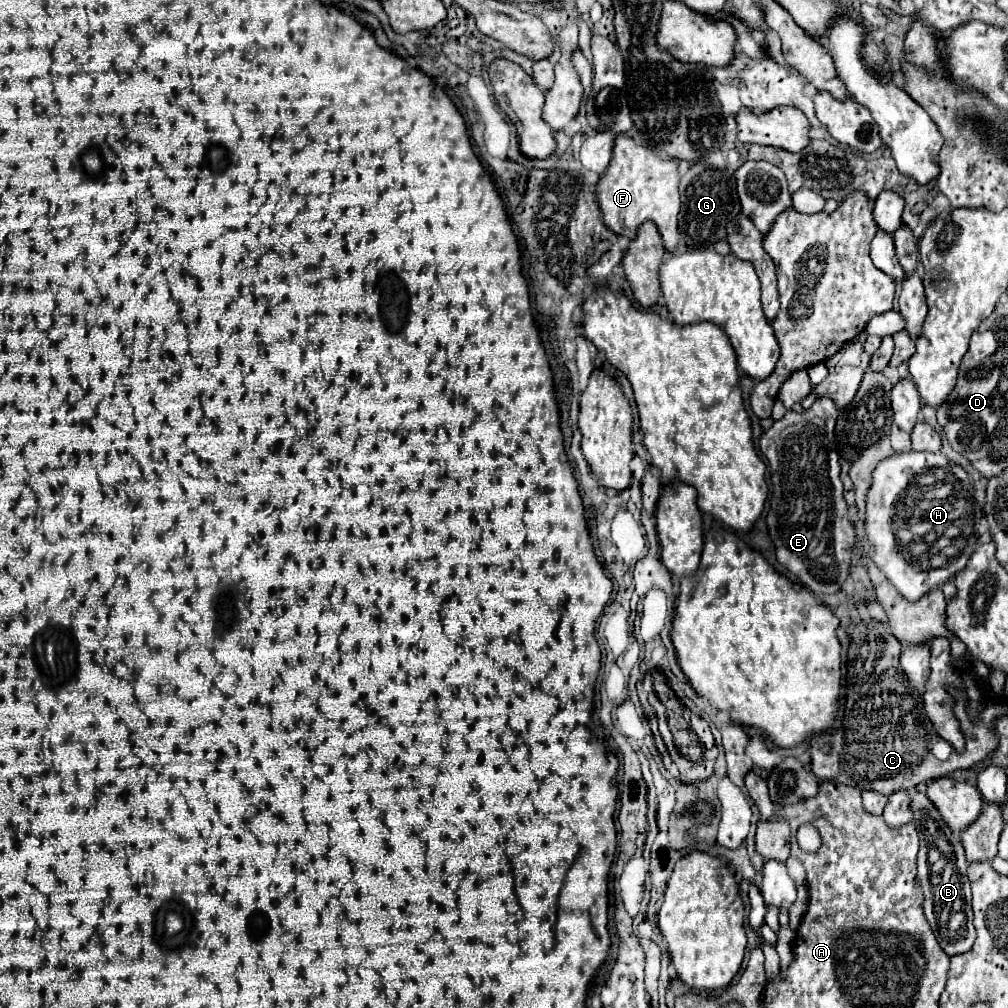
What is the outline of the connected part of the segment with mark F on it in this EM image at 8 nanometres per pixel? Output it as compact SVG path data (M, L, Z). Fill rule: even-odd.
M620 135L614 143L614 157L610 167L598 181L596 197L602 213L602 221L616 233L628 239L636 239L638 227L644 221L656 223L664 237L664 247L674 253L680 241L678 231L678 213L680 213L680 171L678 159L662 159L650 147L640 145L638 141Z

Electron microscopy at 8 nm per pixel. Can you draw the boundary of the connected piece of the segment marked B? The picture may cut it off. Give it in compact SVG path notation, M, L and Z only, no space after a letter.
M916 791L910 793L910 811L914 815L914 823L920 837L918 851L918 885L924 893L924 915L936 933L940 947L948 955L964 953L974 943L974 925L972 925L972 905L970 905L970 881L966 877L968 861L964 857L964 849L960 837L956 837L944 819L940 817L934 803L926 797L926 793Z

